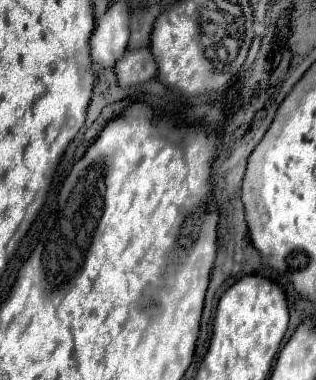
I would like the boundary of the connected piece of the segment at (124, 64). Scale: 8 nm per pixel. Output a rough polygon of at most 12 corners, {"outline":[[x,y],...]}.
{"outline":[[150,48],[128,50],[116,62],[122,88],[152,80]]}

